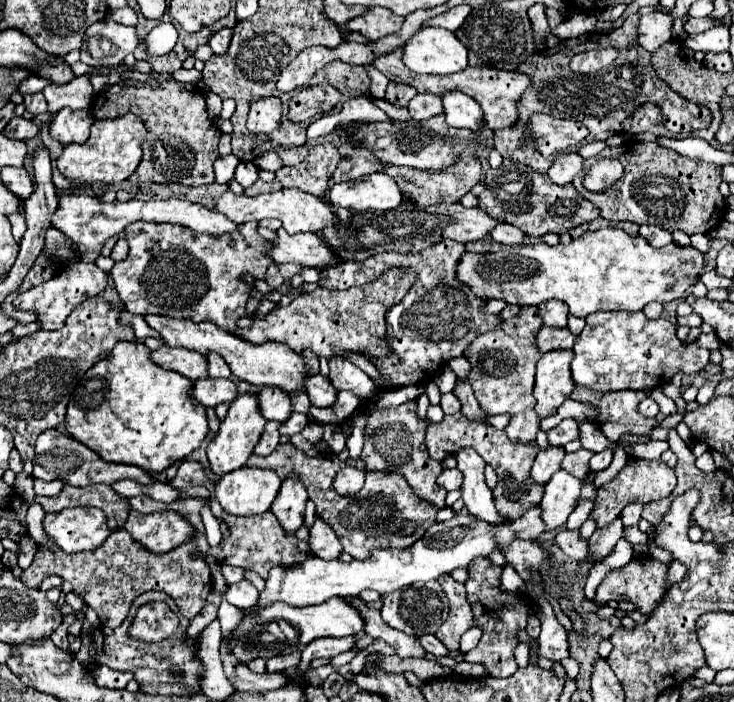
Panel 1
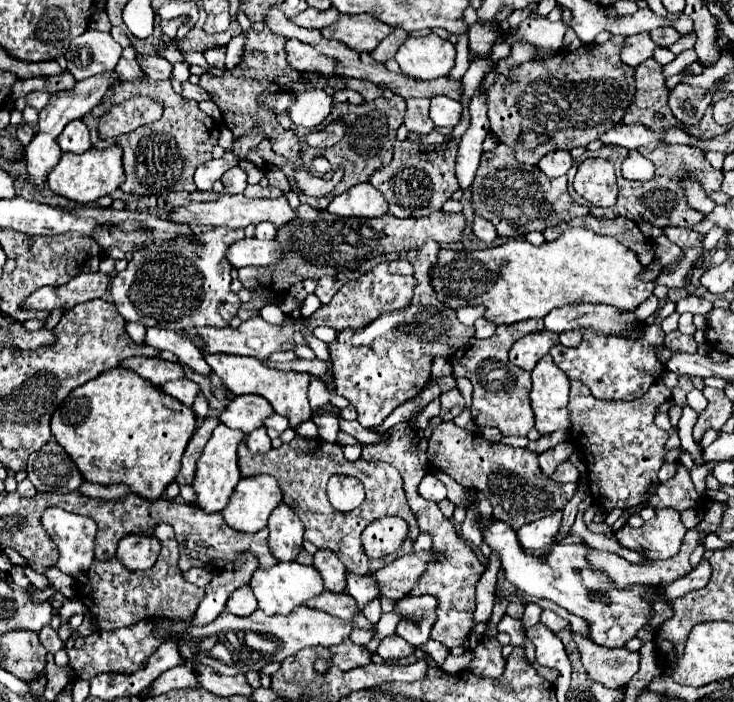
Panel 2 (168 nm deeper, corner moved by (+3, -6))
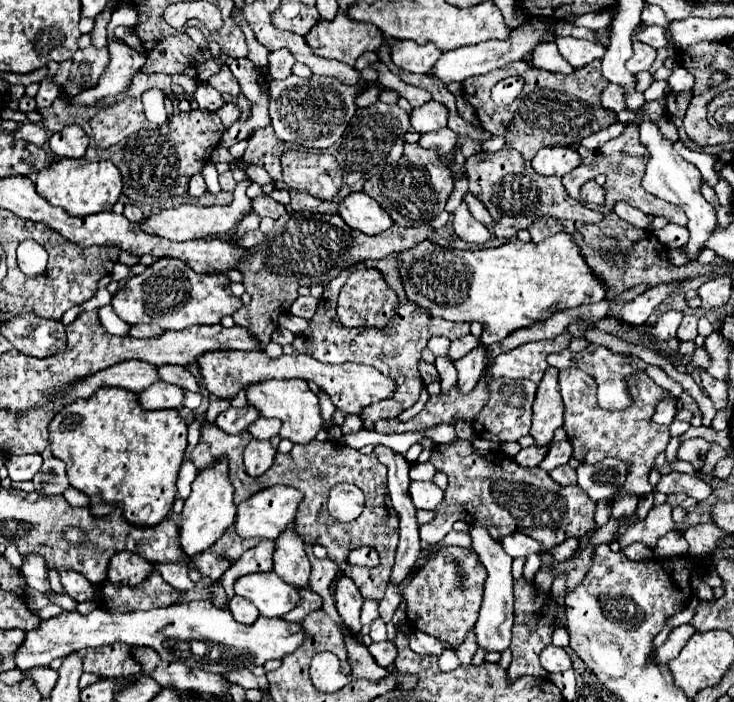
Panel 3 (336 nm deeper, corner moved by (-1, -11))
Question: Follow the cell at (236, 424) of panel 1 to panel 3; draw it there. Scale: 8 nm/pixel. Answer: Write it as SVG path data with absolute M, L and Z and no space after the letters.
M222 455L220 461L214 463L214 467L202 469L194 483L192 493L184 503L182 511L182 523L180 523L180 545L186 555L200 553L208 549L222 533L234 523L236 505L234 505L234 487L230 481L230 469L228 469L228 457Z

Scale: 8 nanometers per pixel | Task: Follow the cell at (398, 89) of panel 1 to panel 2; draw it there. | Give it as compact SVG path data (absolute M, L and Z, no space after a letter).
M394 96L390 100L386 98L376 98L374 102L364 102L364 104L340 104L334 102L334 110L332 114L326 118L326 122L330 118L334 120L342 120L346 124L346 136L334 144L332 148L320 148L320 156L326 158L334 168L344 166L344 178L342 182L336 186L336 190L324 198L300 198L300 202L310 204L314 208L328 208L328 202L332 196L338 196L342 192L346 192L348 188L368 182L370 174L374 174L380 166L388 164L392 160L394 154L394 142L396 142L396 130L400 128L402 120L404 120L404 110L406 110L406 100L400 96Z

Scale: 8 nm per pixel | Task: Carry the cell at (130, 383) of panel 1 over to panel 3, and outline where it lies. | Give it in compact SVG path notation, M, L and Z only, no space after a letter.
M106 387L88 399L76 399L76 403L62 407L62 411L58 411L50 423L52 455L66 463L70 485L90 497L90 511L100 517L108 515L112 507L120 507L124 511L124 519L140 527L160 523L172 509L178 493L176 479L188 445L186 437L188 423L176 409L144 411L140 403L136 403L136 393L124 391L120 387Z

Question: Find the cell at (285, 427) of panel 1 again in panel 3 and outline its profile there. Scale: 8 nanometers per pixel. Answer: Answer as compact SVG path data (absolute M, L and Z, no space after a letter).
M258 417L250 427L248 431L260 439L260 441L268 441L272 439L274 435L278 435L280 431L280 419L268 419L268 417Z

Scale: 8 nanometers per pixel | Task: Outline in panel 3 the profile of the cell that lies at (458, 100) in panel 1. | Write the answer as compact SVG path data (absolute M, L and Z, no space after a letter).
M428 101L420 109L414 109L410 115L412 129L418 133L426 131L438 131L448 125L448 109L438 101Z

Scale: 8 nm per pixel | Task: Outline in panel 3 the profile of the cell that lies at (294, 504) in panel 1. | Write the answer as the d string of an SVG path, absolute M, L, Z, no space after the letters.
M288 527L284 535L276 537L274 551L274 571L294 587L308 587L310 561L306 557L306 547L294 527Z

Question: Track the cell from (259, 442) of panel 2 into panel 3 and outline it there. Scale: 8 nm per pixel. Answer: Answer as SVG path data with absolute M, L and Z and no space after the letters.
M252 439L246 445L246 449L244 449L244 465L246 465L246 471L252 477L258 477L258 475L266 473L272 467L272 463L274 463L274 455L276 455L276 449L268 441Z

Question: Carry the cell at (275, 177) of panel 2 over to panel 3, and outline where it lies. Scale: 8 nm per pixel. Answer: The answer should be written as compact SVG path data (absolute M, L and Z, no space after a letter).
M240 159L240 163L242 163L242 169L246 171L246 175L254 181L254 183L258 183L258 185L266 185L266 183L272 183L272 179L270 179L270 175L266 173L266 169L262 169L262 167L256 167L256 165L246 165L242 159Z

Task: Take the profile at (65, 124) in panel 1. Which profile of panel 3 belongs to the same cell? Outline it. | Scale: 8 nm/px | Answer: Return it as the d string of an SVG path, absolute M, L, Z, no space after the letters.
M68 125L62 131L54 133L50 139L50 149L56 157L84 157L88 149L88 135L78 125Z

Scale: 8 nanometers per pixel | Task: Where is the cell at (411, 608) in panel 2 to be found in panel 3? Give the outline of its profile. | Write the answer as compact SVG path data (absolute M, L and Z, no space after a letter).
M412 631L408 635L408 639L410 639L410 649L420 655L440 655L446 649L444 641L432 637L424 631Z

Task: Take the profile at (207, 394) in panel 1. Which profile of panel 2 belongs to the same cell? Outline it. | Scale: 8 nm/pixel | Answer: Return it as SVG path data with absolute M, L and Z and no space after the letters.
M180 378L180 380L166 382L166 384L162 384L162 386L160 386L160 390L162 390L164 394L168 394L168 396L172 396L172 398L180 400L180 402L182 402L182 404L186 404L186 406L192 406L192 402L194 402L196 394L200 392L198 384L194 384L194 382L192 382L192 380L188 380L188 378Z

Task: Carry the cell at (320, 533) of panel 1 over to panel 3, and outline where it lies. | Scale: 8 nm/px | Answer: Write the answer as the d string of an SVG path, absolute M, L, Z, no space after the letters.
M338 575L336 583L336 591L334 591L334 605L338 609L338 613L342 615L344 623L348 625L348 629L356 635L360 633L362 625L360 625L360 611L362 611L362 595L358 591L358 587L352 583L350 577L346 575Z

